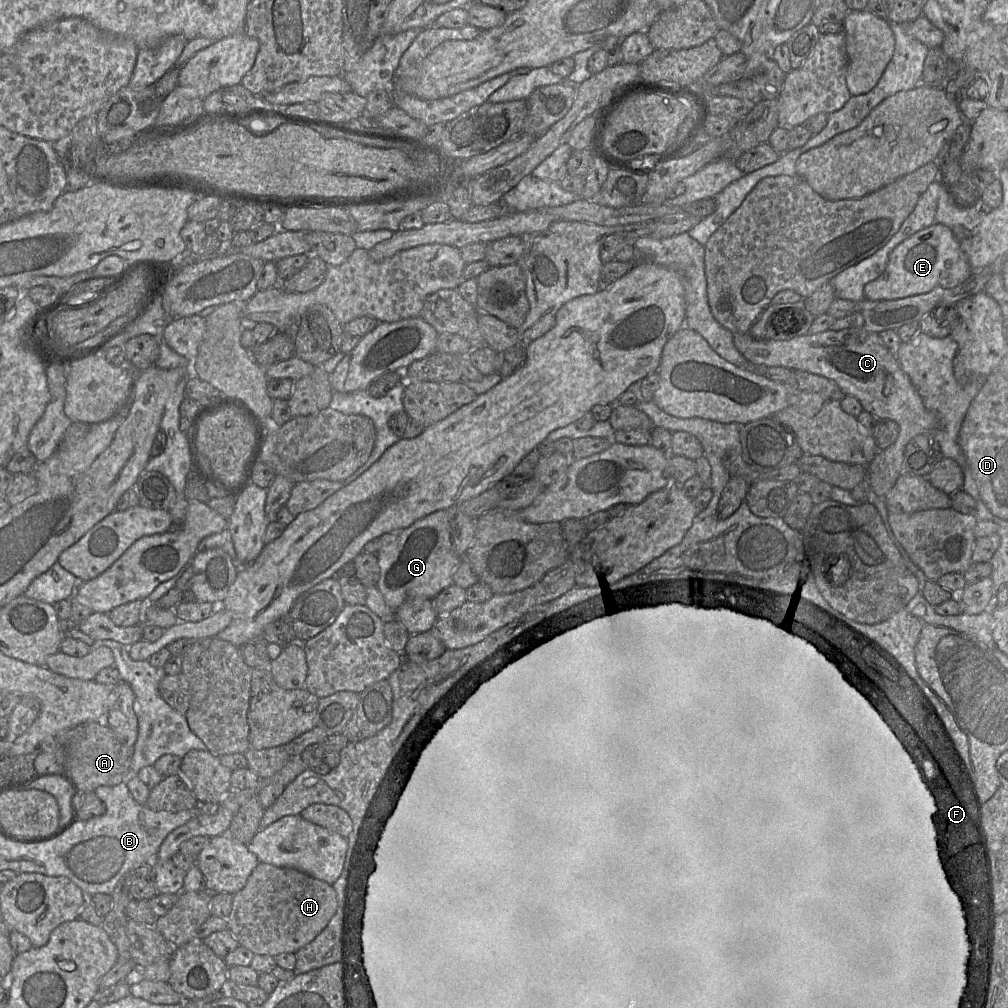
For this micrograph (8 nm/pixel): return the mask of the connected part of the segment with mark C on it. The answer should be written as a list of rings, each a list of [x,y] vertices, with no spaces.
[[[864,327],[848,328],[806,334],[790,340],[758,340],[747,333],[734,334],[733,343],[750,363],[801,370],[832,380],[845,395],[856,398],[863,411],[878,420],[890,419],[899,425],[896,441],[886,449],[879,450],[867,465],[866,480],[878,497],[884,498],[903,474],[902,463],[907,443],[914,436],[933,432],[939,426],[938,417],[925,407],[896,355],[886,347],[879,333],[867,331]]]

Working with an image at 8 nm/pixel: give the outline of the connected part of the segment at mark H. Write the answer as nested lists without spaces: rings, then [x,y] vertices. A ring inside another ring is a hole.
[[[259,862],[245,886],[233,894],[228,929],[239,945],[256,955],[296,953],[328,925],[338,907],[333,886],[294,869]]]

